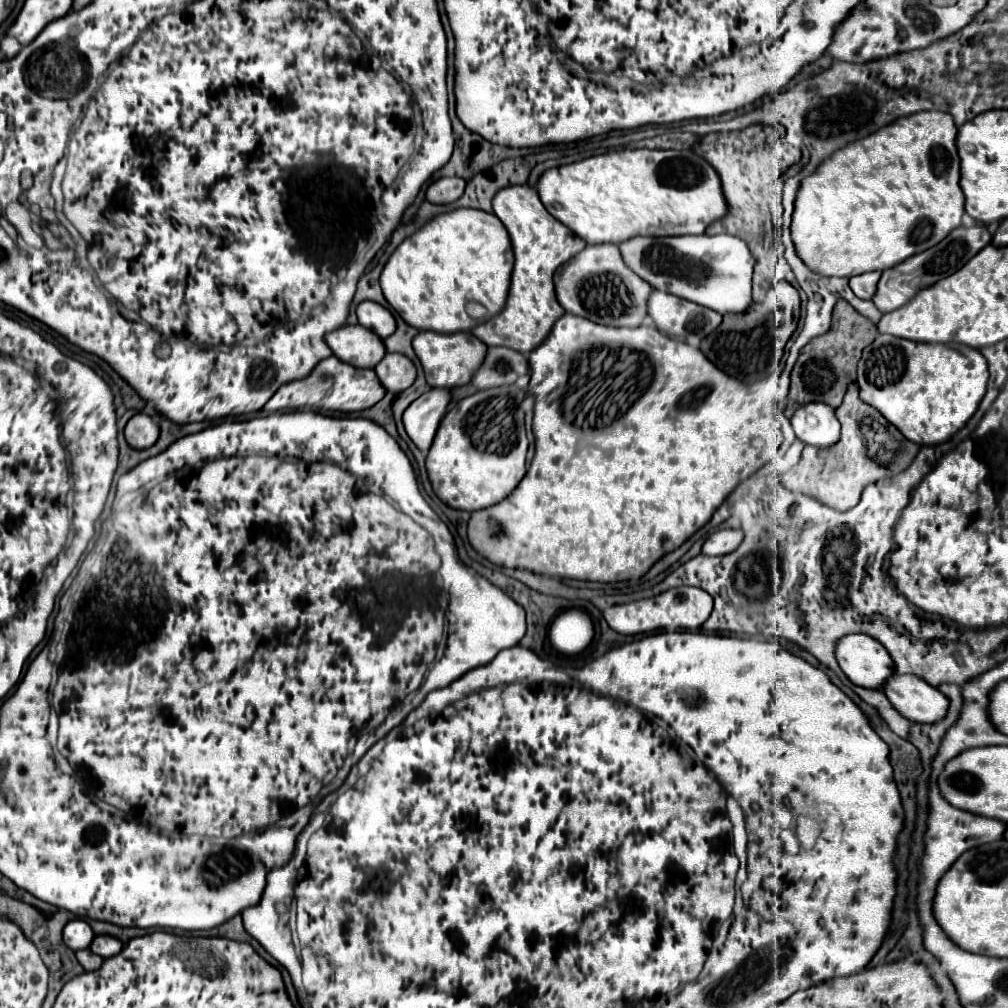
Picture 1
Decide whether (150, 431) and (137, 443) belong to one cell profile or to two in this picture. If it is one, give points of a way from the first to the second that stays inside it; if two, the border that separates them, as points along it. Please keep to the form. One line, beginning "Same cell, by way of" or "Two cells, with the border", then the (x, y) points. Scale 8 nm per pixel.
Same cell, by way of (146, 443)

